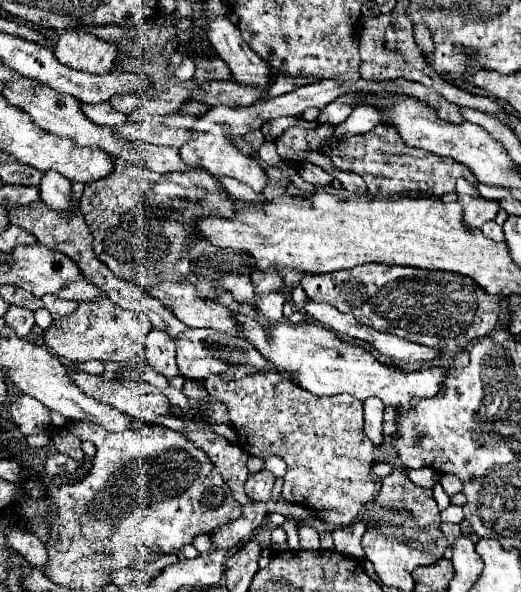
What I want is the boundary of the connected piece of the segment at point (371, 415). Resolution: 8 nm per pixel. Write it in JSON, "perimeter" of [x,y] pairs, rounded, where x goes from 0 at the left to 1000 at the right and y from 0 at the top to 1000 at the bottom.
{"perimeter":[[[710,671],[699,677],[699,735],[718,752],[729,752],[737,745],[737,738],[733,738],[733,701],[737,701],[737,681],[729,674]]]}

